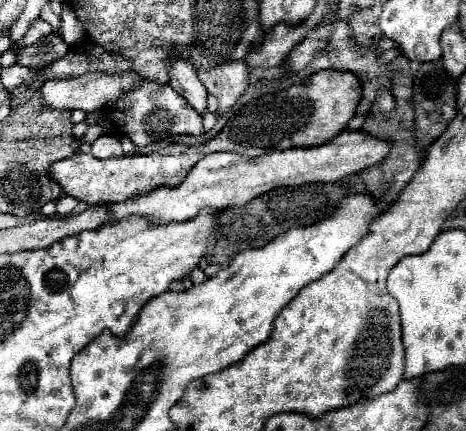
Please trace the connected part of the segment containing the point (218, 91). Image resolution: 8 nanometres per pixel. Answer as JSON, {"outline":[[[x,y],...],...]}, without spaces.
{"outline":[[[223,64],[213,72],[197,72],[199,80],[205,84],[207,92],[217,96],[219,110],[217,114],[227,112],[247,90],[249,86],[249,66],[245,64]]]}

